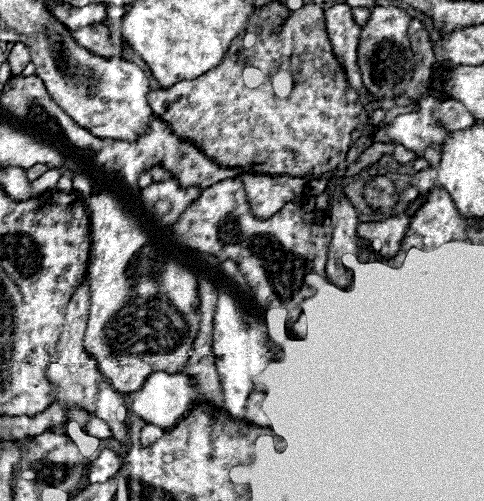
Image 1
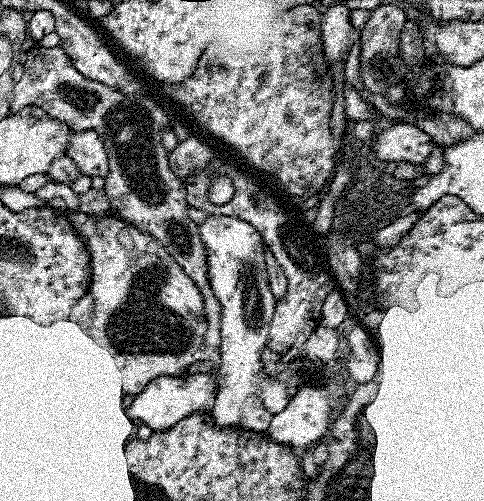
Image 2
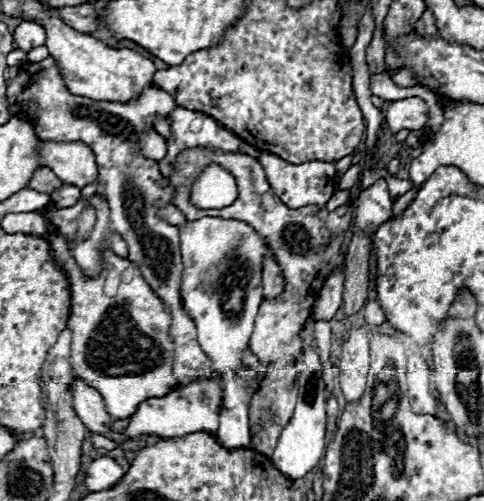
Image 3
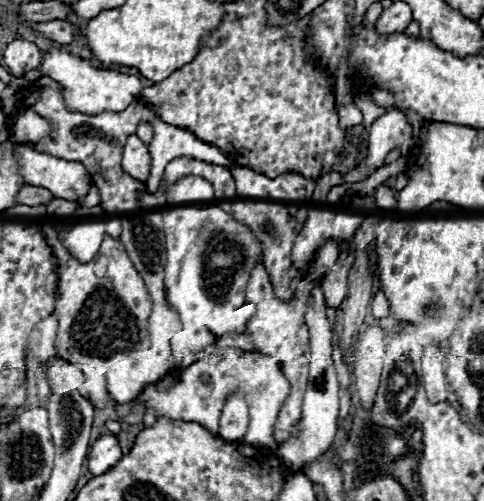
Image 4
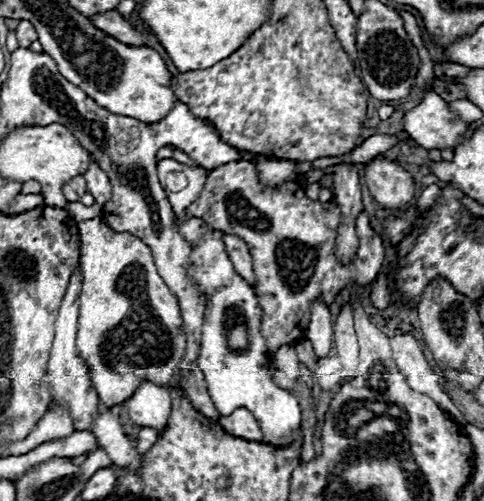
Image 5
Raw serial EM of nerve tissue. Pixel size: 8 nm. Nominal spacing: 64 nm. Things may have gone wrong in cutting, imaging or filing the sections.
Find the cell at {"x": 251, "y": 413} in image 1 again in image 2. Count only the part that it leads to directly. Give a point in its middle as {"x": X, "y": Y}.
{"x": 254, "y": 417}

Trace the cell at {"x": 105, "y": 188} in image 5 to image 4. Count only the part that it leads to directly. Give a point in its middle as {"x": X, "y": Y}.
{"x": 65, "y": 179}

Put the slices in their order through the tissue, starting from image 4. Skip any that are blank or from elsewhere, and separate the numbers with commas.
4, 3, 2, 1, 5

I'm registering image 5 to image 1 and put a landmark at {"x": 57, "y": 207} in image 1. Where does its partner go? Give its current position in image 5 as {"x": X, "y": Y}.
{"x": 50, "y": 224}

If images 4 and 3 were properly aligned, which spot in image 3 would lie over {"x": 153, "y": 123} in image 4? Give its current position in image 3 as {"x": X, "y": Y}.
{"x": 165, "y": 104}

